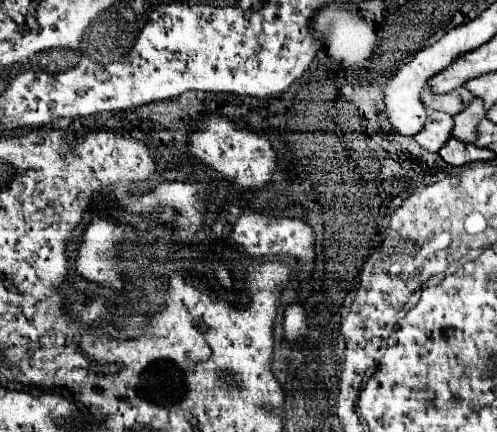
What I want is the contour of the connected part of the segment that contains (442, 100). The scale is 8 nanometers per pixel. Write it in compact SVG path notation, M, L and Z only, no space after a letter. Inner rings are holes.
M424 89L420 93L420 99L422 99L426 109L444 111L448 115L456 115L456 113L460 113L466 107L464 103L460 103L460 95L456 91L450 91L446 95L436 95L436 93L430 93L428 89Z

